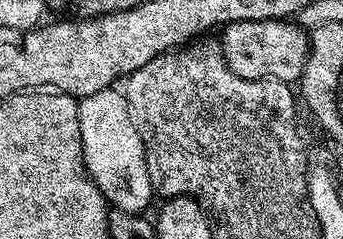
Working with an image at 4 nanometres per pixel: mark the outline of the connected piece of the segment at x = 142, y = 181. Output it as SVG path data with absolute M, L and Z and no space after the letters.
M109 88L79 99L78 105L84 167L89 178L104 194L109 207L131 214L147 211L147 206L154 199L148 157L123 93L119 89Z

